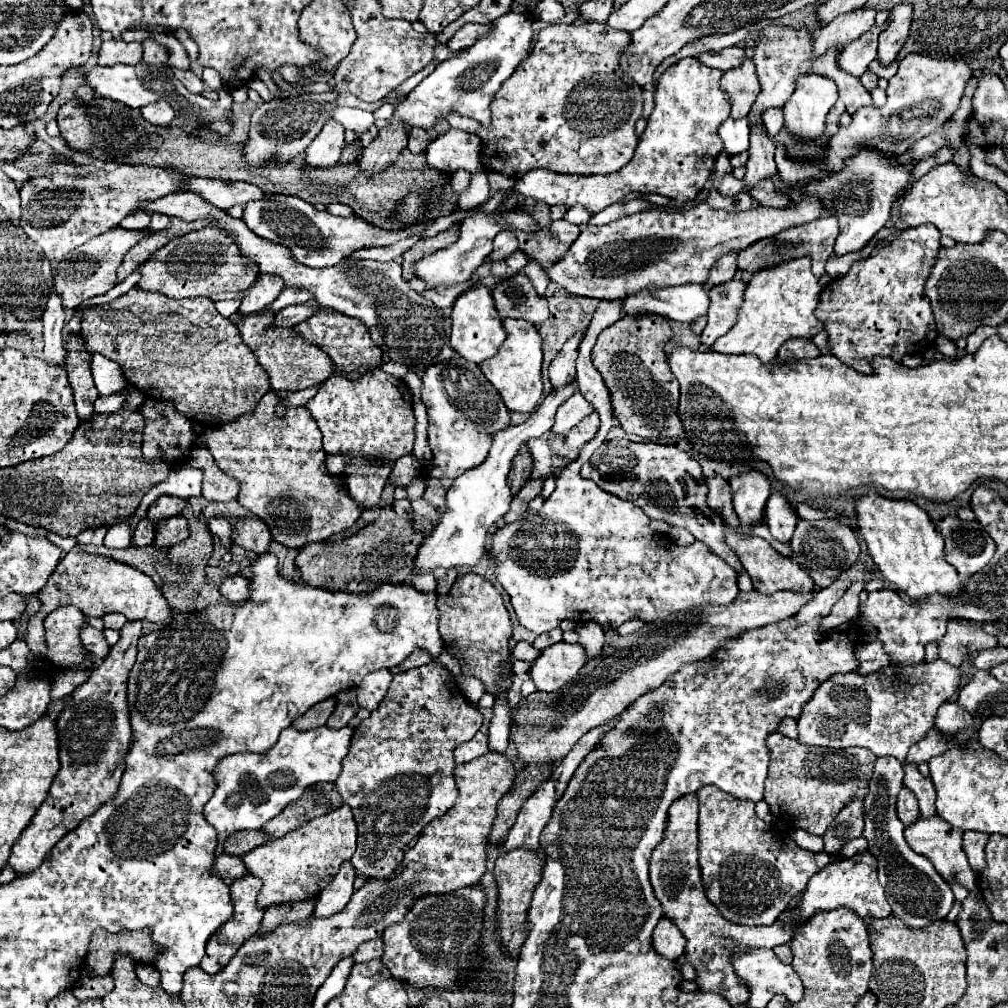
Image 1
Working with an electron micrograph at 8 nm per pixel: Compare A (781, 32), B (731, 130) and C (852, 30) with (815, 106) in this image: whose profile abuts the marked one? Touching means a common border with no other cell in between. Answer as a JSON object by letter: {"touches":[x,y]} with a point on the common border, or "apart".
{"A":{"touches":[818,74]},"B":"apart","C":"apart"}

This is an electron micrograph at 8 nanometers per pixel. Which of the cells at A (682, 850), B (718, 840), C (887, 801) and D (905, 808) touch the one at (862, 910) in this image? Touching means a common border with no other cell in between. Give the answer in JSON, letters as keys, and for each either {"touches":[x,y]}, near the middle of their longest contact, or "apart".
{"A":{"touches":[798,907]},"B":{"touches":[816,872]},"C":{"touches":[878,879]},"D":"apart"}

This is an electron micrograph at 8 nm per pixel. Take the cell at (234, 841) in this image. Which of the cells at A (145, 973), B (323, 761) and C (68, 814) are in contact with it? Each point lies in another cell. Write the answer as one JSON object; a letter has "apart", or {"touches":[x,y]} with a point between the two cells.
{"A":"apart","B":{"touches":[245,829]},"C":"apart"}

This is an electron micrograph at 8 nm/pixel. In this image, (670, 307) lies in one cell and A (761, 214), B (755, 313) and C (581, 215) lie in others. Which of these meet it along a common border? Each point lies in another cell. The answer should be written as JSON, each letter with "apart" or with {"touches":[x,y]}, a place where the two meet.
{"A":{"touches":[662,286]},"B":"apart","C":"apart"}

